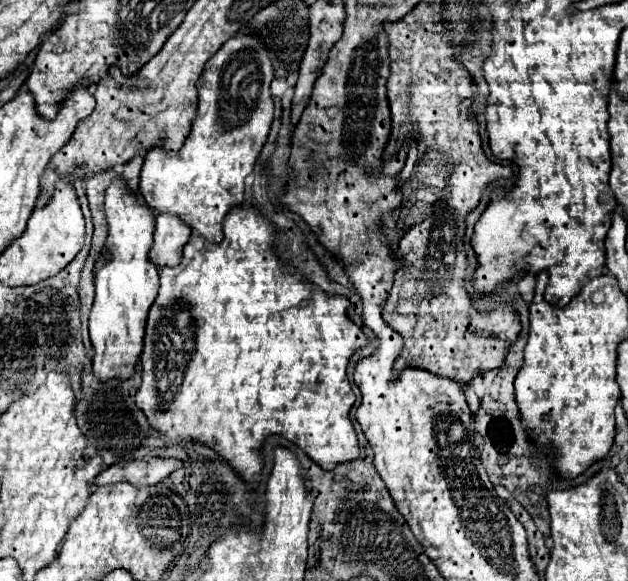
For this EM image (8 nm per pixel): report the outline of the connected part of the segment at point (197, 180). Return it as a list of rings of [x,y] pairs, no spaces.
[[[238,33],[230,37],[214,57],[210,57],[200,77],[198,111],[182,149],[174,157],[166,155],[162,149],[152,149],[144,157],[138,191],[150,209],[180,217],[194,233],[210,243],[222,241],[222,219],[232,207],[238,207],[244,201],[244,179],[254,171],[256,159],[266,143],[272,125],[274,103],[270,97],[270,81],[272,61],[266,53],[266,47],[258,43],[254,35]]]

